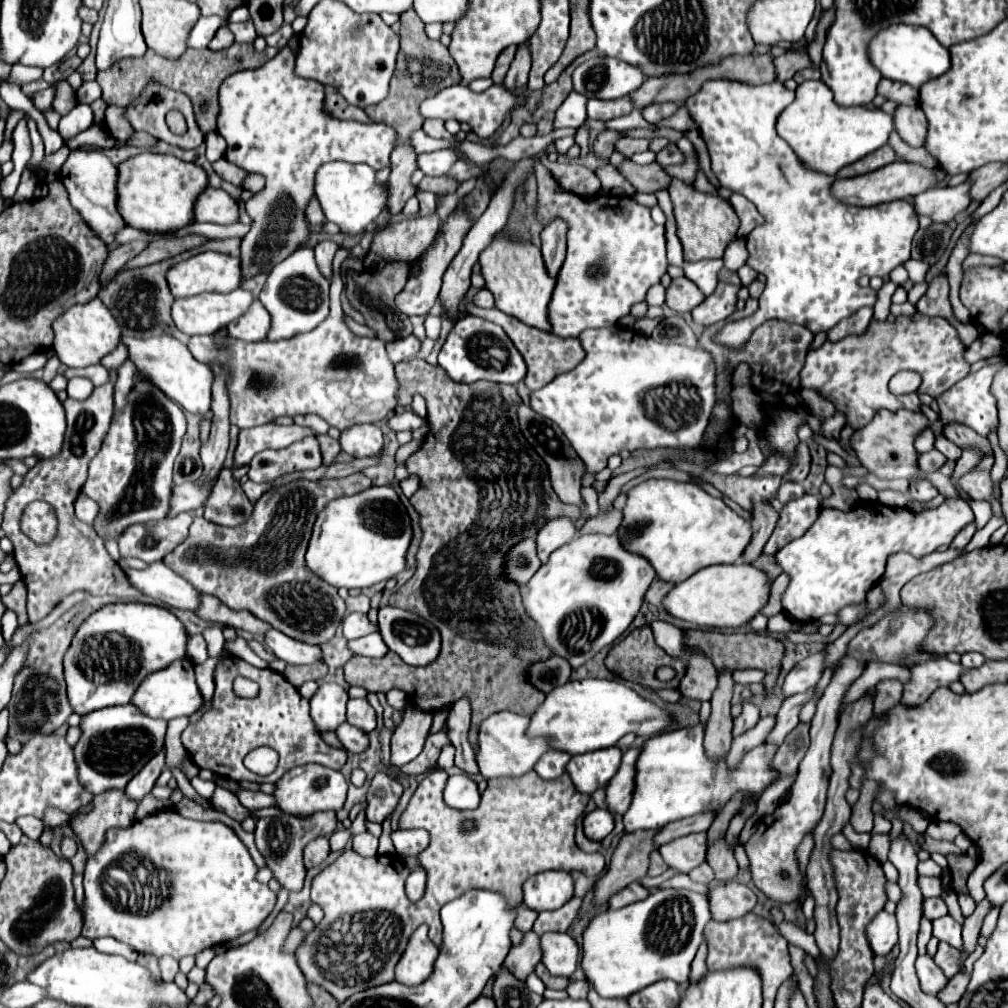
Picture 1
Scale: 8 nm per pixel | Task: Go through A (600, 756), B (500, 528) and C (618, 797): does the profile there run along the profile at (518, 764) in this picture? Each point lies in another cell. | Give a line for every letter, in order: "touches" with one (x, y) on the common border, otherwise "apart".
A: apart
B: touches (480, 724)
C: apart

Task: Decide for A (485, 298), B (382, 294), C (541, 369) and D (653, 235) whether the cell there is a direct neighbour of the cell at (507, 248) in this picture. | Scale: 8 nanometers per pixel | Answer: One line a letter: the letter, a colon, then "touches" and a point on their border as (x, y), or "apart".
A: touches (491, 294)
B: apart
C: touches (519, 320)
D: touches (548, 304)

